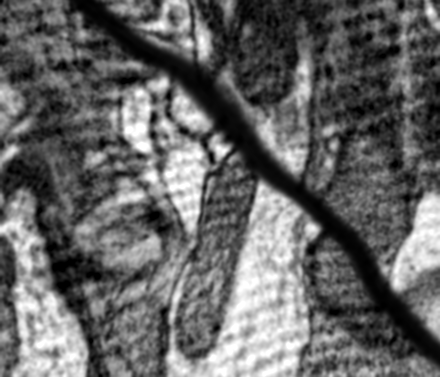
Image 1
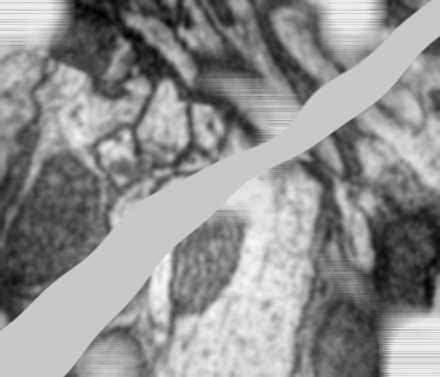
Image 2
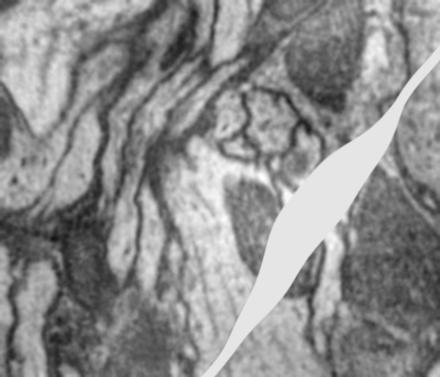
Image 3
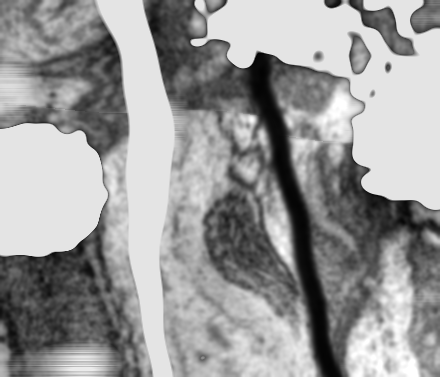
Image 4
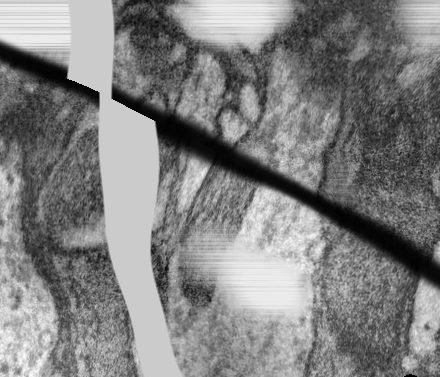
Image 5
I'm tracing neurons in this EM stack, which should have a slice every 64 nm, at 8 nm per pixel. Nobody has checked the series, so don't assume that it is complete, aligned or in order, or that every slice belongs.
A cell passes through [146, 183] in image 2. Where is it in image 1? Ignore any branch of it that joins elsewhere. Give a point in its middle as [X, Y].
[186, 170]

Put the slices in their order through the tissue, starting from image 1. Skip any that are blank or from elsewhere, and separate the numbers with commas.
1, 5, 4, 2, 3

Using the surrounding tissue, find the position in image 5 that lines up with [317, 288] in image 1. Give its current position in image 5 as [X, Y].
[327, 281]

